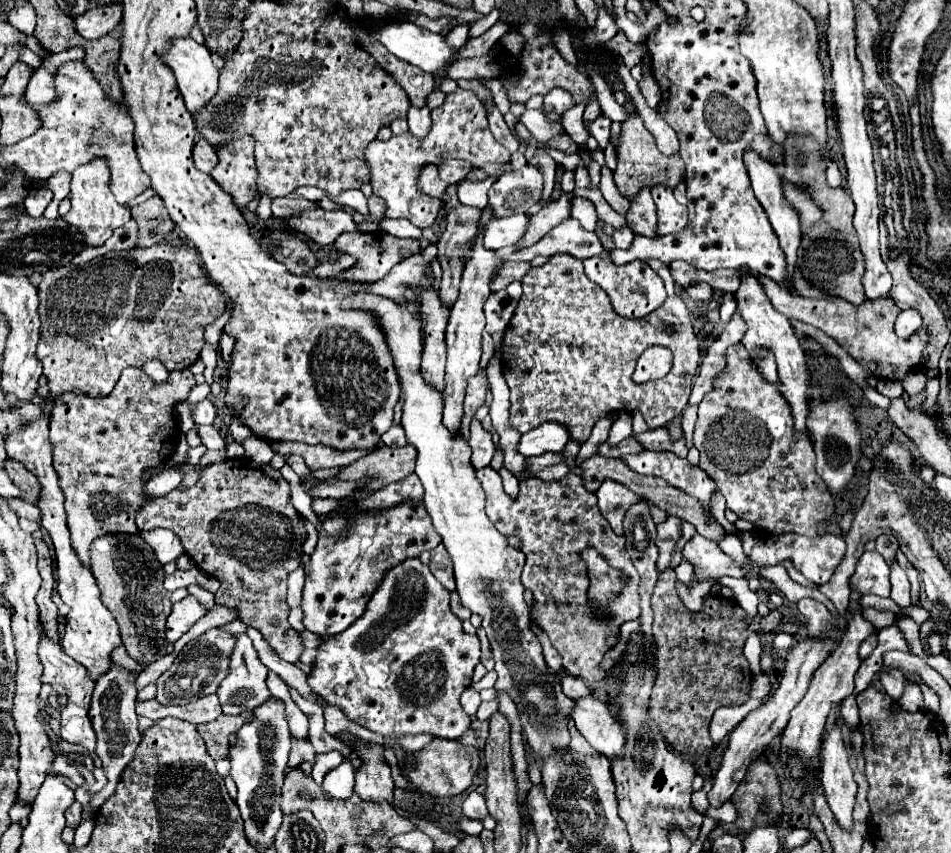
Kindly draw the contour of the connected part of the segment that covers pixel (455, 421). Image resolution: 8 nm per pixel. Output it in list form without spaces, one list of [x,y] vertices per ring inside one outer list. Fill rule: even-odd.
[[[483,228],[479,230],[477,244],[473,248],[473,258],[465,264],[461,286],[459,286],[459,298],[451,306],[451,318],[447,324],[445,332],[445,344],[447,344],[447,366],[445,366],[445,390],[443,390],[443,400],[445,400],[445,410],[443,410],[443,424],[455,432],[461,426],[461,416],[463,416],[463,398],[465,398],[465,388],[467,380],[479,372],[479,358],[481,358],[481,334],[485,328],[485,314],[483,314],[483,304],[489,298],[491,290],[491,278],[499,270],[501,260],[493,250],[483,248]]]

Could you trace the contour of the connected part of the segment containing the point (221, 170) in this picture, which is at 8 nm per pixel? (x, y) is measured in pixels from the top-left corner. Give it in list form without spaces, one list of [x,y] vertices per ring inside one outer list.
[[[247,136],[219,148],[219,164],[211,170],[211,178],[215,178],[215,182],[219,182],[219,186],[231,194],[231,198],[235,198],[235,206],[241,210],[249,200],[253,200],[253,194],[257,192],[253,146],[255,140]]]

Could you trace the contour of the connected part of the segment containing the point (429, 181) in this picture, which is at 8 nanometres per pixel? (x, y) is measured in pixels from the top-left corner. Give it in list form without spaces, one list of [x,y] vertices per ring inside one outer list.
[[[435,166],[423,168],[423,172],[421,172],[421,176],[419,176],[419,188],[421,188],[425,194],[429,194],[429,196],[433,196],[433,198],[441,198],[441,196],[445,194],[447,186],[449,186],[447,182],[439,180],[439,174],[437,174],[437,168],[435,168]]]

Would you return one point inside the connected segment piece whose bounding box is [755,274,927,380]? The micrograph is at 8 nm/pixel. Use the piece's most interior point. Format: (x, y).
(866, 332)

